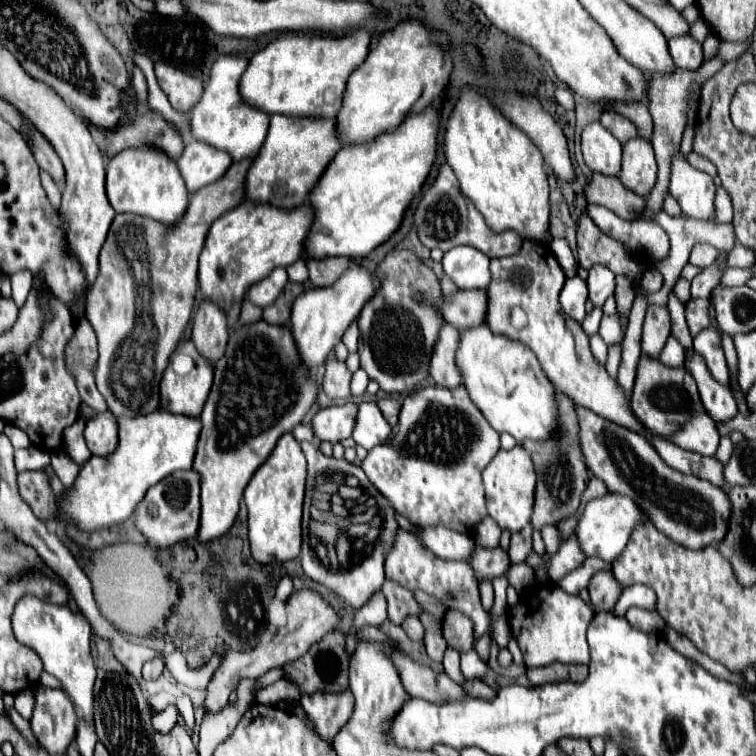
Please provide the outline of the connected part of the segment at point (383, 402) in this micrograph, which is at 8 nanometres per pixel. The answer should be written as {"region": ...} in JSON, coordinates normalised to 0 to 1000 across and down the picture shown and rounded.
{"region":[[[524,525],[503,528],[503,530],[500,530],[500,538],[503,538],[505,549],[508,549],[519,562],[526,560],[526,549],[529,549],[529,538],[532,538],[532,533],[529,533]]]}

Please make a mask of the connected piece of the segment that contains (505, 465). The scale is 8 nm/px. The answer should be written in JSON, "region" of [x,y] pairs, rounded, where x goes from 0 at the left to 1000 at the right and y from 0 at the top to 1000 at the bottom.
{"region":[[[683,589],[672,597],[661,594],[656,604],[640,620],[638,634],[643,644],[646,681],[656,687],[659,694],[664,700],[672,700],[675,705],[693,700],[701,692],[701,681],[706,671],[706,652],[709,652],[709,623],[706,623],[701,599],[690,589]]]}

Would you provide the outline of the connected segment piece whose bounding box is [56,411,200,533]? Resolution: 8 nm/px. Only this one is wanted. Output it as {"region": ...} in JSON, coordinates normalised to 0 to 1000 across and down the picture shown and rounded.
{"region":[[[204,544],[196,549],[153,549],[159,586],[143,604],[119,604],[95,644],[74,657],[74,687],[95,692],[103,702],[130,702],[164,692],[180,665],[193,655],[196,644],[206,642],[220,628],[254,620],[259,581],[265,575],[265,554]]]}

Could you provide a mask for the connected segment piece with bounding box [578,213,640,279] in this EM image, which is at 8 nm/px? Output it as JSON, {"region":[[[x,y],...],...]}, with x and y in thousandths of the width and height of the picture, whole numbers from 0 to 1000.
{"region":[[[775,282],[765,292],[765,348],[772,356],[794,348],[833,369],[847,358],[847,345],[823,321],[799,311]]]}

